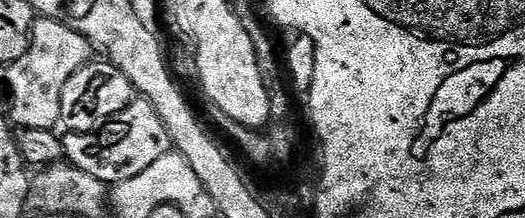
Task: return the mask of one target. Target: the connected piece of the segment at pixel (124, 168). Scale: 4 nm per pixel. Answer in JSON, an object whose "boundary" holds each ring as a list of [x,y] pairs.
{"boundary":[[[136,97],[121,113],[95,126],[93,131],[69,132],[62,140],[62,149],[71,167],[88,173],[88,177],[96,177],[96,181],[113,185],[136,177],[136,173],[144,173],[148,165],[160,161],[160,157],[172,150],[172,144],[164,121],[160,121],[160,113],[156,113],[147,99]]]}

